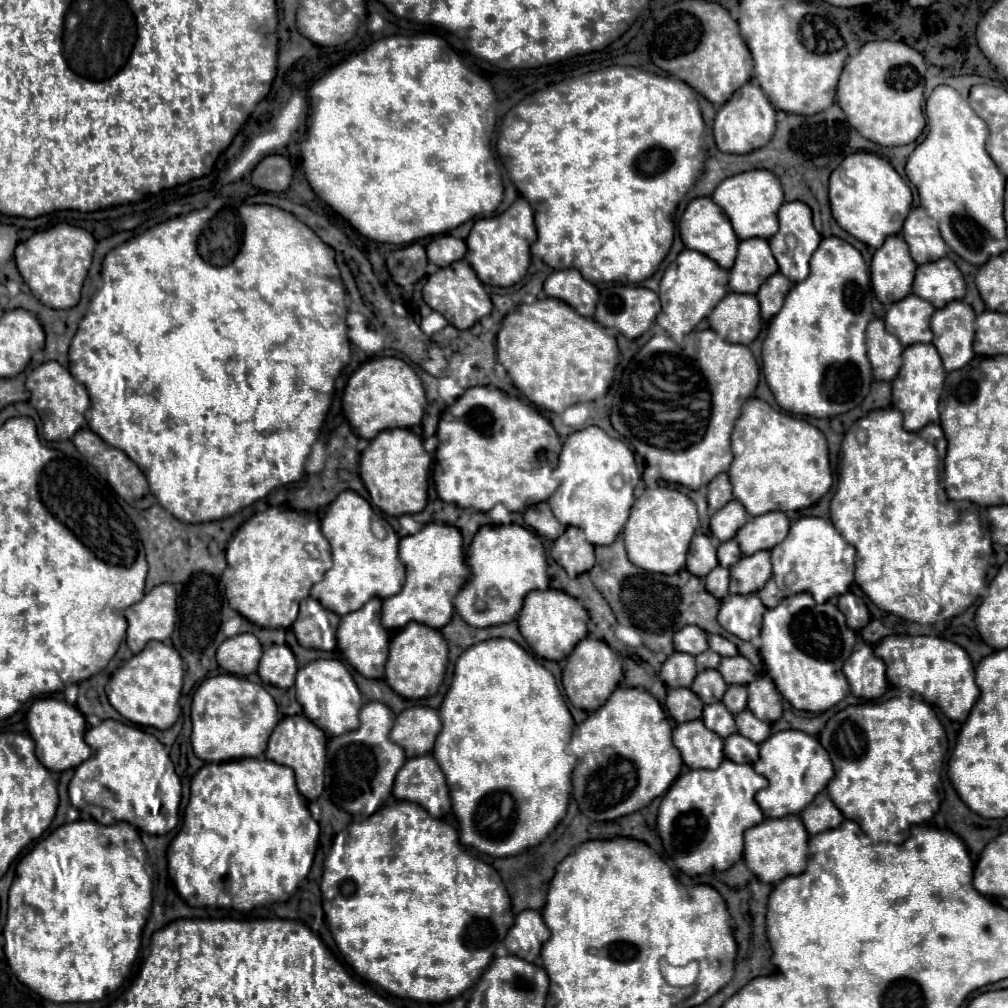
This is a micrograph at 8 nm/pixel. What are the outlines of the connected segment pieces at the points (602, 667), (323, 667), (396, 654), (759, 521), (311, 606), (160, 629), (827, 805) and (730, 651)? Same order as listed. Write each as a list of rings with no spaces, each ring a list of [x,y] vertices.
[[[584,638],[580,644],[576,644],[572,654],[566,658],[566,666],[562,670],[562,684],[568,700],[572,702],[572,706],[582,708],[586,712],[600,708],[600,704],[608,700],[608,696],[614,692],[620,680],[622,680],[622,662],[618,660],[616,652],[606,642],[592,638]]]
[[[314,660],[302,666],[296,674],[296,700],[302,704],[304,714],[328,732],[328,736],[340,736],[358,728],[358,710],[362,706],[362,694],[340,660]]]
[[[410,622],[402,630],[398,630],[390,640],[390,654],[386,662],[386,682],[390,688],[408,698],[408,700],[420,700],[434,696],[438,692],[438,686],[444,680],[448,664],[448,644],[440,630],[428,628],[420,622]]]
[[[768,512],[764,516],[750,518],[740,532],[736,532],[734,540],[740,544],[740,550],[750,556],[758,550],[772,550],[784,536],[788,534],[790,522],[784,512]]]
[[[306,598],[298,606],[298,618],[288,629],[292,630],[298,638],[298,644],[304,648],[316,648],[316,650],[332,650],[336,644],[336,628],[338,628],[338,616],[320,608],[320,602],[314,598]]]
[[[160,584],[156,588],[152,588],[140,602],[136,602],[134,606],[130,606],[126,612],[124,612],[126,620],[128,620],[128,646],[134,654],[142,652],[144,646],[150,642],[150,640],[168,640],[172,630],[174,630],[174,624],[176,624],[176,590],[172,584]]]
[[[820,792],[800,814],[800,818],[804,820],[804,826],[808,828],[808,832],[814,836],[818,832],[824,830],[832,830],[838,828],[844,820],[842,812],[832,804],[832,800],[828,798],[826,792]]]
[[[710,634],[708,636],[708,644],[710,644],[710,650],[718,652],[720,656],[736,656],[738,654],[738,648],[724,636],[718,636],[718,634]]]

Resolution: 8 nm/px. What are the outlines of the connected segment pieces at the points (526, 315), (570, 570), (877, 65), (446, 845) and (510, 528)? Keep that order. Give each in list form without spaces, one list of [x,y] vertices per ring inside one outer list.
[[[556,298],[520,304],[516,310],[506,314],[498,332],[496,350],[498,362],[506,368],[514,386],[538,408],[556,414],[564,412],[572,404],[602,398],[614,380],[620,354],[610,330],[592,318],[580,316],[570,304]]]
[[[570,526],[554,542],[552,558],[566,570],[570,578],[576,578],[594,566],[594,546],[584,540],[584,532],[580,532],[580,528]]]
[[[892,40],[866,42],[856,56],[848,58],[840,76],[836,100],[850,126],[864,138],[880,146],[904,146],[914,142],[926,126],[922,114],[924,72],[924,58],[914,48]]]
[[[396,802],[362,822],[352,822],[346,840],[334,840],[324,860],[320,890],[330,932],[354,972],[398,998],[434,1004],[452,1000],[476,984],[514,920],[500,874],[464,848],[448,822],[428,816],[412,802]]]
[[[490,524],[482,526],[468,550],[468,566],[472,572],[470,582],[454,596],[456,612],[476,628],[486,628],[494,624],[512,622],[520,608],[522,600],[530,590],[546,590],[548,574],[546,574],[546,554],[540,538],[518,524]]]

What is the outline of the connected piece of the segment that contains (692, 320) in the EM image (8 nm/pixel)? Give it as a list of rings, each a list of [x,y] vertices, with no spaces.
[[[682,250],[678,258],[666,268],[662,280],[660,280],[660,302],[662,312],[656,316],[656,324],[670,334],[672,340],[678,344],[684,342],[684,338],[696,328],[696,324],[706,318],[712,308],[728,294],[728,272],[720,268],[714,260],[708,256],[696,252],[696,250]]]

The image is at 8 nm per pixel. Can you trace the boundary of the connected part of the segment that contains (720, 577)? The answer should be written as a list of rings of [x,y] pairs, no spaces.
[[[716,566],[708,576],[706,576],[706,590],[716,596],[718,600],[724,600],[728,596],[728,580],[730,580],[730,572],[724,566]]]

